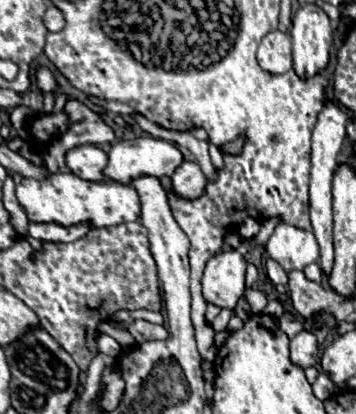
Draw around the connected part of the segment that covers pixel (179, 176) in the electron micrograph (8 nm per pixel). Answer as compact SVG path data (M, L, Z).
M183 160L183 164L173 174L173 190L183 198L199 198L205 190L205 176L201 166L193 160Z

